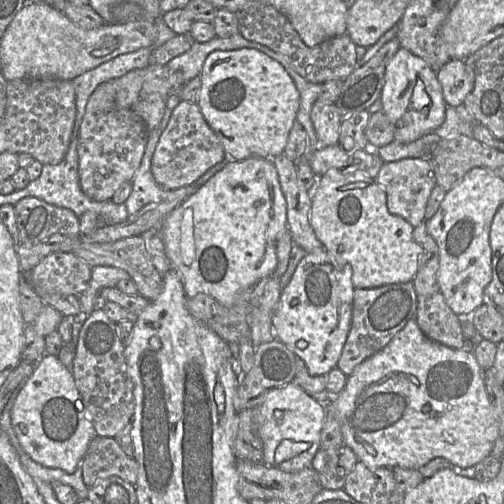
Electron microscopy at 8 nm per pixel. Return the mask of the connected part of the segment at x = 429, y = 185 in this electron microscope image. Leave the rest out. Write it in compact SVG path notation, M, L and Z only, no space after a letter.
M406 158L384 162L376 178L387 195L388 210L407 220L414 228L425 221L425 212L432 190L437 185L429 158Z

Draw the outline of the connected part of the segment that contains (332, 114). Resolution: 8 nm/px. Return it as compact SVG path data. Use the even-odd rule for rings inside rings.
M316 100L311 109L311 121L321 146L339 145L342 120L335 104Z

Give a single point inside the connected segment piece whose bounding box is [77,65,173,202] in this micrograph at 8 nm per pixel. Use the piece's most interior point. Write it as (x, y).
(112, 140)

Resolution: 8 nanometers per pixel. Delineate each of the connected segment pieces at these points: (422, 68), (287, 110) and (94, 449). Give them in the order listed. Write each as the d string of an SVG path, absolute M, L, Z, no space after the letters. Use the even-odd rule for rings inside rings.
M399 48L386 66L381 91L383 112L394 128L394 140L411 143L432 133L445 121L446 102L435 72L422 58Z
M251 48L211 52L200 73L201 89L196 104L219 139L225 154L236 160L251 156L272 160L284 154L290 130L296 121L300 94L285 68L265 53Z
M95 436L82 462L82 477L89 488L97 481L110 476L118 476L135 485L138 463L127 456L112 437Z

